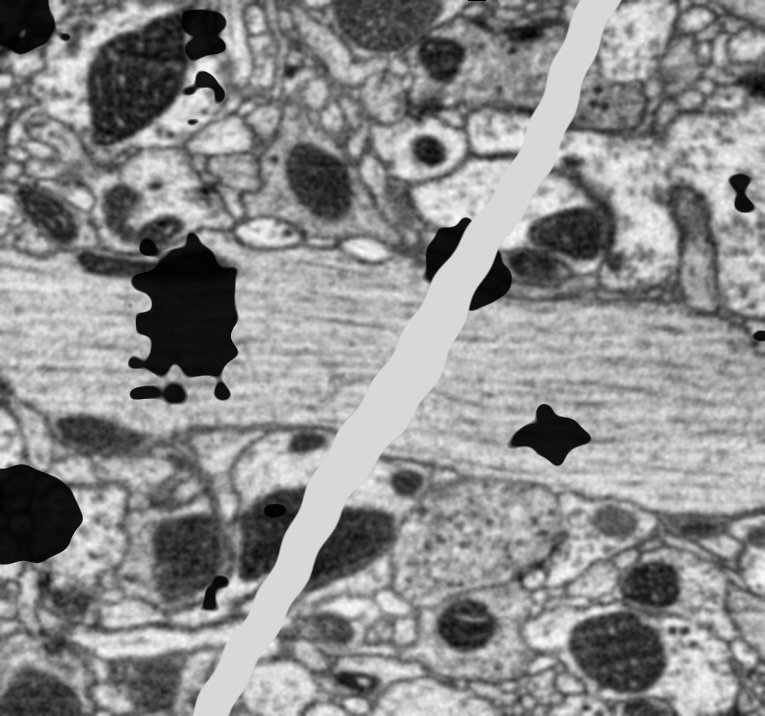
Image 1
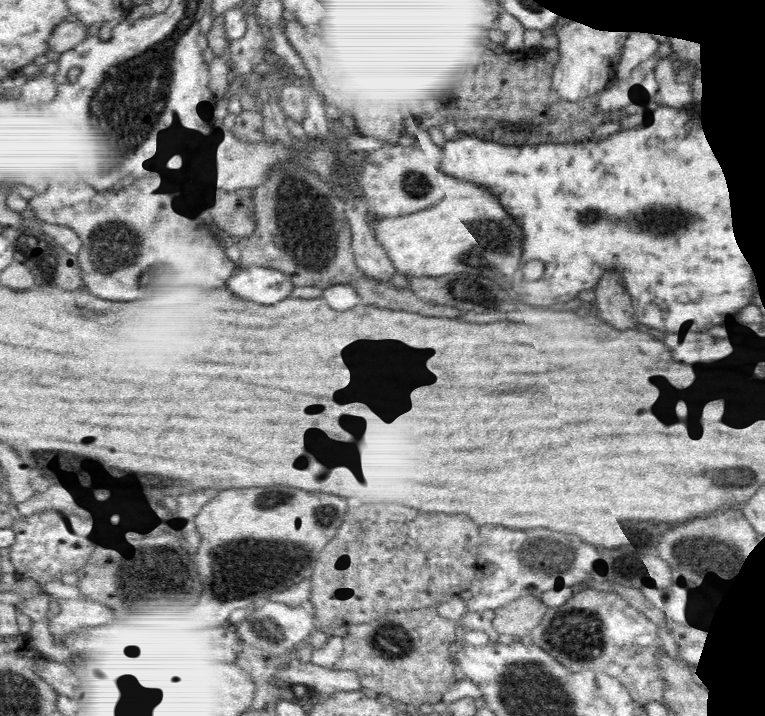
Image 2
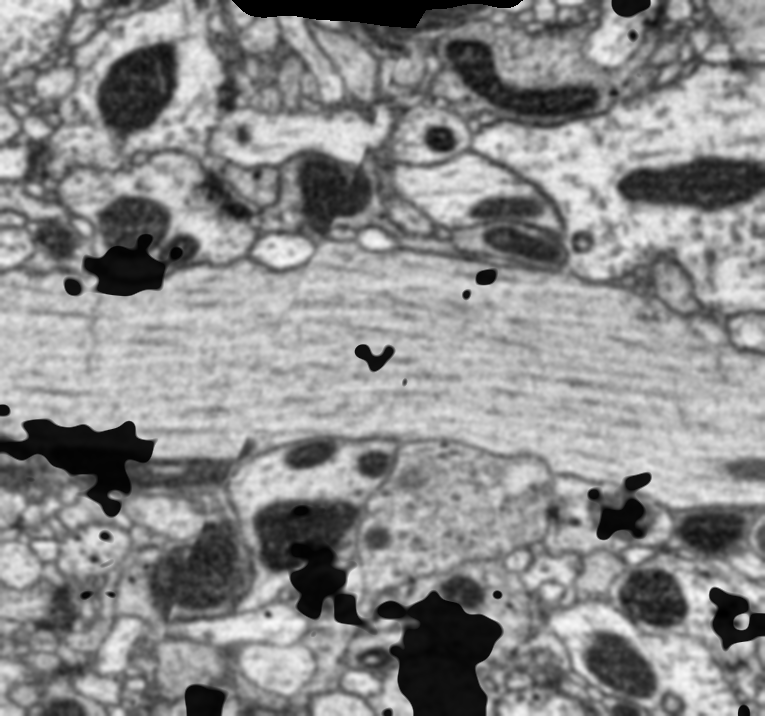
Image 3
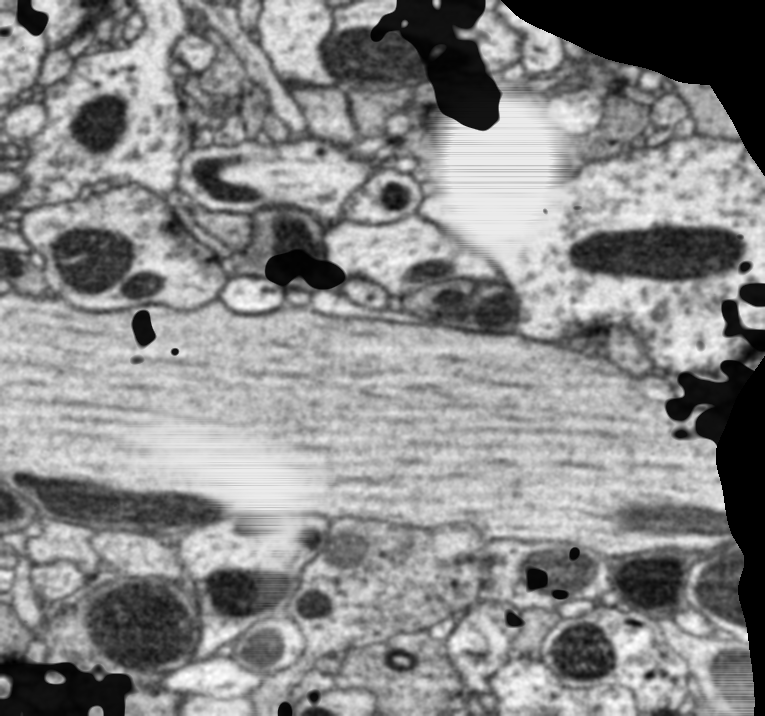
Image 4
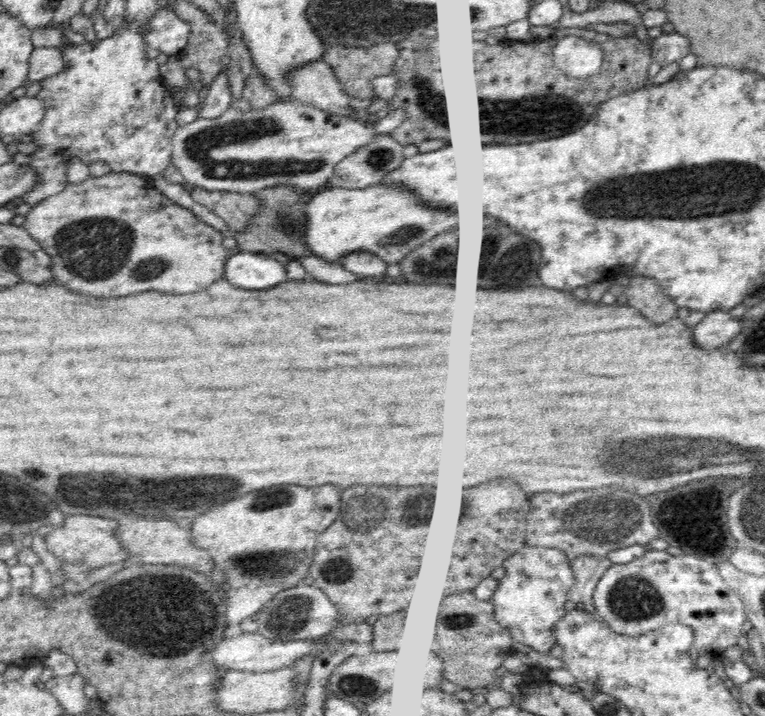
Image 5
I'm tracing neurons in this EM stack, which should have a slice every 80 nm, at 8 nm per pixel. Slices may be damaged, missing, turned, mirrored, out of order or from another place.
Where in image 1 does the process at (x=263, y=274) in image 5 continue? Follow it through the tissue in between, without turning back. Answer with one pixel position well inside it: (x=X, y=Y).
(x=261, y=233)

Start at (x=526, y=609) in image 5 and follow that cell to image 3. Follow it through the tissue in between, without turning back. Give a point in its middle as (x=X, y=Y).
(x=562, y=571)

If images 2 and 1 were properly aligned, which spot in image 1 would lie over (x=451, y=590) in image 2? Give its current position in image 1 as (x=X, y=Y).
(x=531, y=564)

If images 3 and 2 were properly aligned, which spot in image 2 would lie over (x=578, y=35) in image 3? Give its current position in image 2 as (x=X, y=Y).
(x=544, y=63)

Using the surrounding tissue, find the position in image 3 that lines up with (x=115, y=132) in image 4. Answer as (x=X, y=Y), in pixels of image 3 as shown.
(x=152, y=92)

